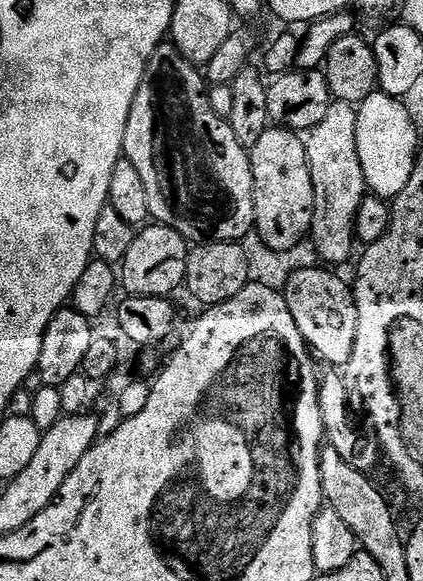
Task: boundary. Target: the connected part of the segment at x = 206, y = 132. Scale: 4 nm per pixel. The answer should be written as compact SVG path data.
M164 43L157 47L157 51L153 51L153 55L149 59L149 67L145 67L145 75L141 79L141 87L137 91L137 95L133 99L133 107L129 111L129 123L125 123L125 139L123 140L123 157L133 163L133 167L137 167L137 171L141 174L141 180L145 183L145 191L149 198L149 211L152 218L160 225L168 225L173 231L177 231L189 243L210 243L213 241L234 241L242 242L242 237L252 236L255 227L255 203L254 200L247 201L231 201L239 193L238 181L246 182L249 177L249 153L231 130L230 123L227 119L218 117L211 109L211 99L209 96L209 85L205 80L204 74L193 64L189 63L189 59L185 59L185 55L181 55L181 51L177 51L177 47L170 43Z

